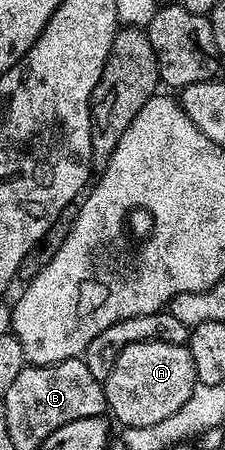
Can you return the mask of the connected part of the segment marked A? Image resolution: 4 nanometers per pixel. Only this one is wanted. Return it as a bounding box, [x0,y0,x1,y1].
[104,341,199,428]

